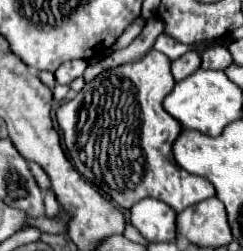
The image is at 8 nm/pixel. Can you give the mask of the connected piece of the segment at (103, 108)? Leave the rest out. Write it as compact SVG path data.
M149 50L141 60L115 66L87 82L83 90L57 108L57 124L75 170L111 196L121 208L131 208L141 198L157 198L175 212L215 196L215 188L175 164L171 146L181 132L179 122L163 110L161 102L175 86L171 60Z

